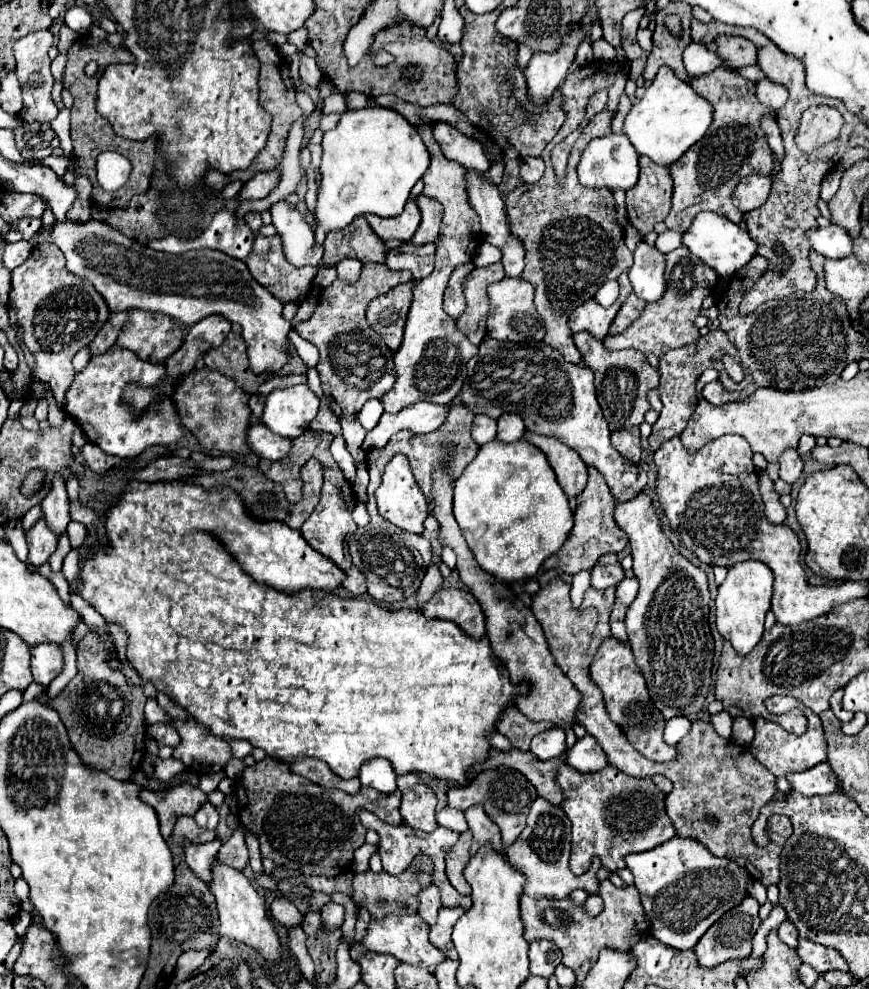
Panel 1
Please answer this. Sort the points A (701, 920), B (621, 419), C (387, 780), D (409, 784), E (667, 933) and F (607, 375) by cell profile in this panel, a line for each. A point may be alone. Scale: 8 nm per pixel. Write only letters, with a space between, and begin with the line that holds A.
A E
B F
C
D

